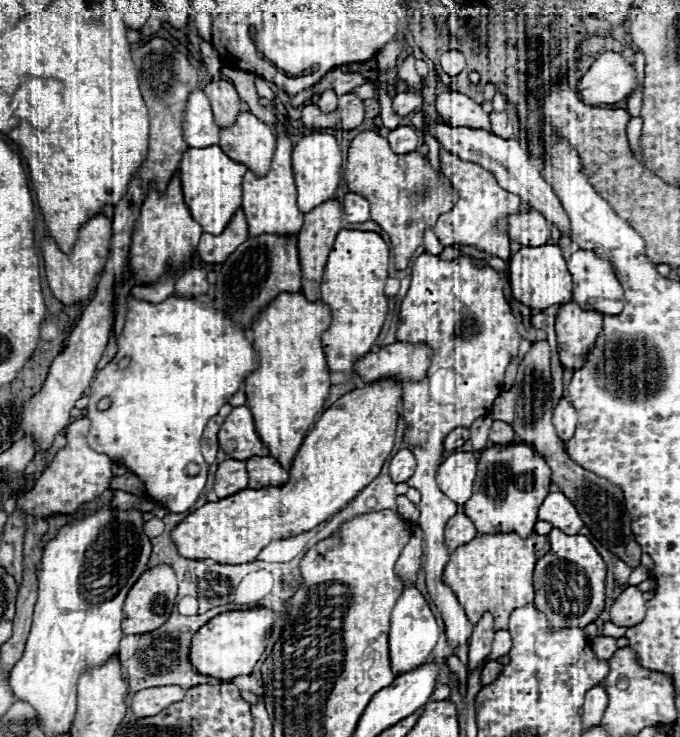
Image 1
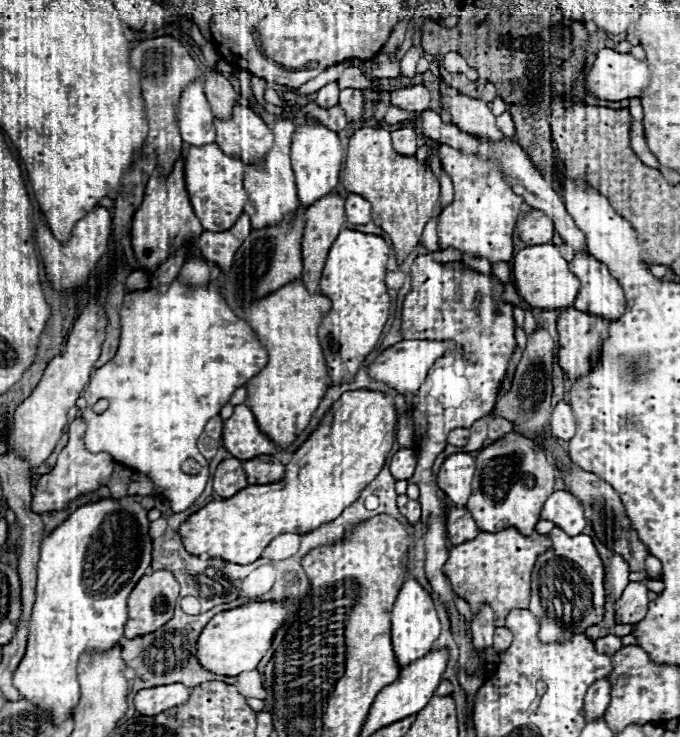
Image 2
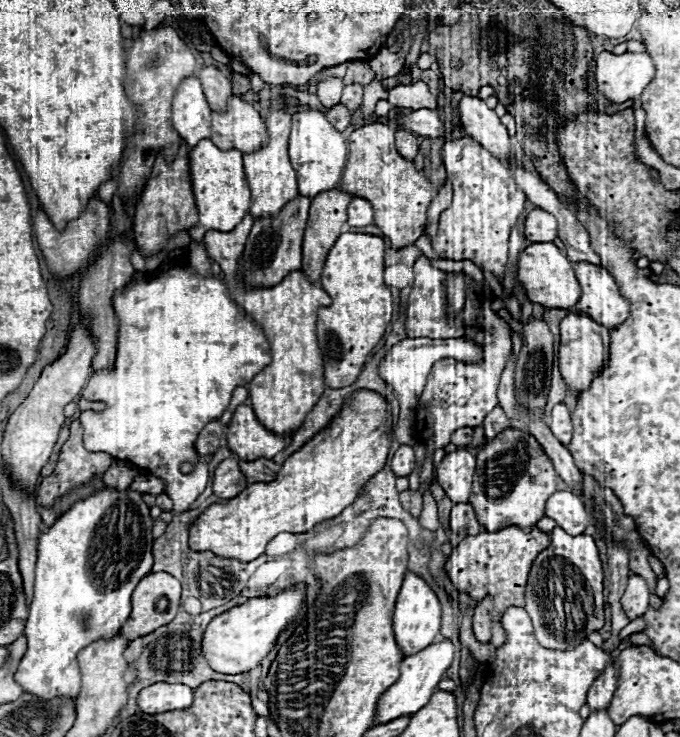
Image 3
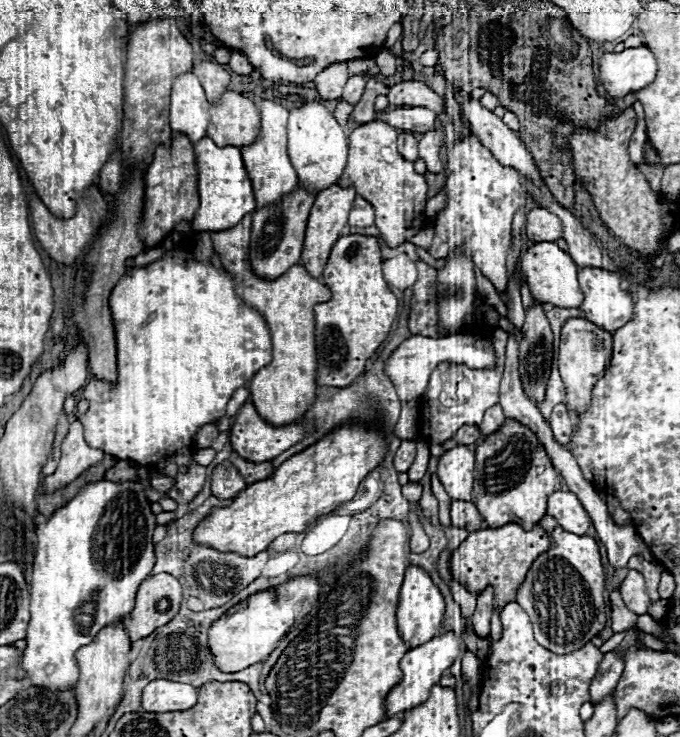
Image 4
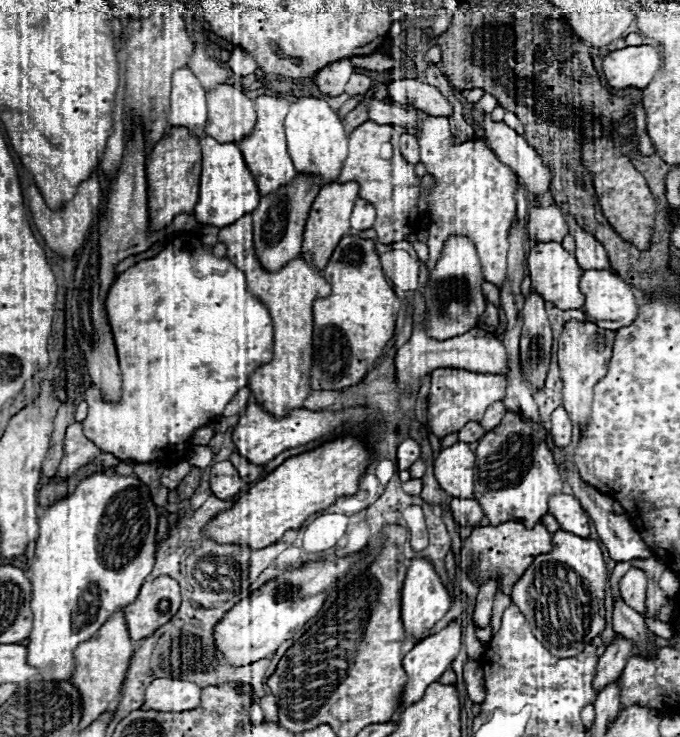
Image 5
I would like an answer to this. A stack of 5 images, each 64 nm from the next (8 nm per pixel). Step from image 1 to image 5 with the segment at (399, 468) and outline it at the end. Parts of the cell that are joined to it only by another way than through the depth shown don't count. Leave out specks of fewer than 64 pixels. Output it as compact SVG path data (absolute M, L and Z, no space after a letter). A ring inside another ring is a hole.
M406 438L398 446L398 468L400 470L408 470L418 458L420 458L420 446L418 446L418 442L412 440L412 438Z

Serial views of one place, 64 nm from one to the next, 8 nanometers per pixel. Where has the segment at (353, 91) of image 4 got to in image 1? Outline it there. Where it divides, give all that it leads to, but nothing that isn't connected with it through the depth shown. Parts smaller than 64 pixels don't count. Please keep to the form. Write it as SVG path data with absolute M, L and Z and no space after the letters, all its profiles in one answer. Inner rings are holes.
M354 92L342 94L338 98L338 110L342 118L342 130L352 130L364 120L364 102Z

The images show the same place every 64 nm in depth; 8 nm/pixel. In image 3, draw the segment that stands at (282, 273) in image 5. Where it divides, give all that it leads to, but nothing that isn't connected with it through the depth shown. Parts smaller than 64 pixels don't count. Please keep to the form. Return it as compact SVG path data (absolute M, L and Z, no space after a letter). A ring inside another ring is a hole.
M246 214L244 220L230 232L210 230L204 236L204 244L210 258L222 266L234 300L240 302L244 310L254 316L254 320L258 320L268 336L272 362L252 378L252 382L248 384L248 392L258 420L262 420L262 424L272 432L286 434L296 432L302 426L306 414L314 408L324 392L322 354L316 340L316 312L318 308L328 306L332 300L320 284L310 284L302 270L290 272L282 282L270 288L248 290L246 284L242 284L238 278L238 258L242 256L252 222L254 218Z

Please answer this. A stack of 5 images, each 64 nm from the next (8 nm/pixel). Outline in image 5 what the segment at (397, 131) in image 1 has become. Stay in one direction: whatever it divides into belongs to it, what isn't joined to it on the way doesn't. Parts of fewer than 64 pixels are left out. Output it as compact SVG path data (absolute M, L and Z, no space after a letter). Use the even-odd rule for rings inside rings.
M402 134L398 146L400 146L400 152L402 152L402 156L404 156L404 160L406 160L408 164L418 164L418 162L420 162L420 152L418 152L416 136L412 136L412 134Z

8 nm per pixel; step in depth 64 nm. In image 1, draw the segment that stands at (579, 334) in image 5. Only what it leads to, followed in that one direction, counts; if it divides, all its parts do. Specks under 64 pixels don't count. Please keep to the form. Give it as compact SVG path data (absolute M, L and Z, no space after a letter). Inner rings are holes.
M574 302L560 306L556 314L558 354L564 368L578 370L602 332L602 314L582 310Z

